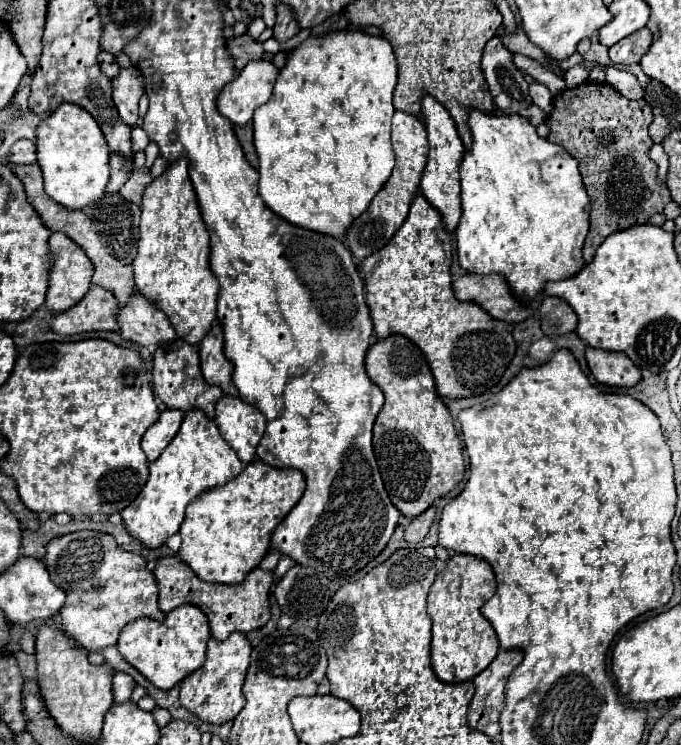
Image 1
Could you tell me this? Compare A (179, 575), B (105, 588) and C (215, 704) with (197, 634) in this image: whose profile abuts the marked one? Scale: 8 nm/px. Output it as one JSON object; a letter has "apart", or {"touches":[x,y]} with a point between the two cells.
{"A":{"touches":[200,609]},"B":{"touches":[134,620]},"C":{"touches":[203,663]}}

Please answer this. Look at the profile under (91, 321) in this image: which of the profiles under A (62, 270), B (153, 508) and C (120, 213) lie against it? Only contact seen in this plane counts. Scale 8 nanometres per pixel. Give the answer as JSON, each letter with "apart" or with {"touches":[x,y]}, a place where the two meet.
{"A":{"touches":[75,303]},"B":"apart","C":{"touches":[108,290]}}

